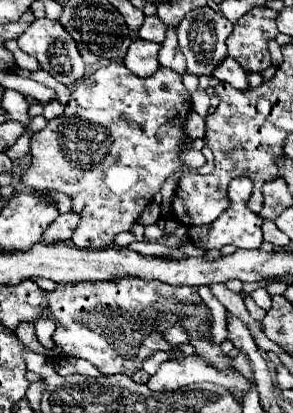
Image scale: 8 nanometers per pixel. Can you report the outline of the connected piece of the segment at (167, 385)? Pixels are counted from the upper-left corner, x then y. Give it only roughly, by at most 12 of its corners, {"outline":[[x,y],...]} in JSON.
{"outline":[[200,357],[164,361],[146,383],[174,391],[192,383],[216,383],[248,393],[242,375],[212,369]]}

